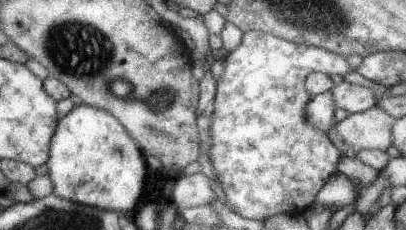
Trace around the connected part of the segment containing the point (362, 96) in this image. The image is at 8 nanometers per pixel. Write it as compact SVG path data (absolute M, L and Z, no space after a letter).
M340 82L331 89L335 107L348 111L349 114L367 110L375 105L372 90L365 86Z

